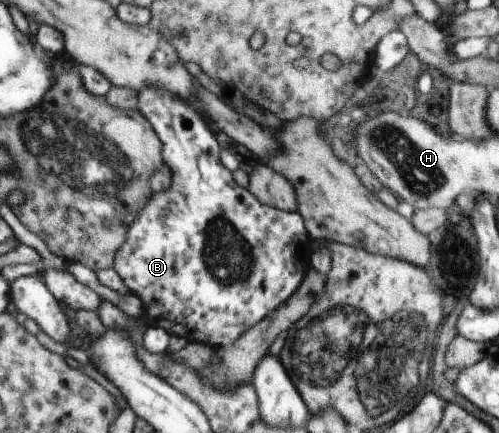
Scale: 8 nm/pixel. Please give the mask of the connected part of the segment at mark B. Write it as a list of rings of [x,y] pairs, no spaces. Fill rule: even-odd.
[[[149,87],[149,89],[141,89],[137,93],[138,112],[143,114],[144,118],[153,125],[153,130],[159,135],[160,141],[164,143],[164,163],[171,171],[172,178],[169,189],[154,193],[148,204],[145,204],[144,208],[141,209],[140,215],[132,221],[127,232],[127,240],[116,253],[112,269],[119,275],[123,285],[127,287],[128,294],[136,296],[141,302],[141,318],[146,326],[160,328],[167,334],[183,337],[187,342],[196,342],[209,347],[232,344],[253,325],[259,324],[271,312],[275,312],[277,308],[283,306],[300,287],[305,277],[305,271],[310,265],[311,238],[308,236],[308,231],[305,231],[304,221],[298,212],[281,211],[264,205],[253,197],[251,191],[237,185],[235,179],[232,178],[232,173],[219,163],[219,145],[217,145],[213,133],[209,131],[209,127],[205,125],[205,121],[199,117],[198,111],[189,109],[189,105],[185,101],[181,101],[173,93],[167,93],[165,89]]]

